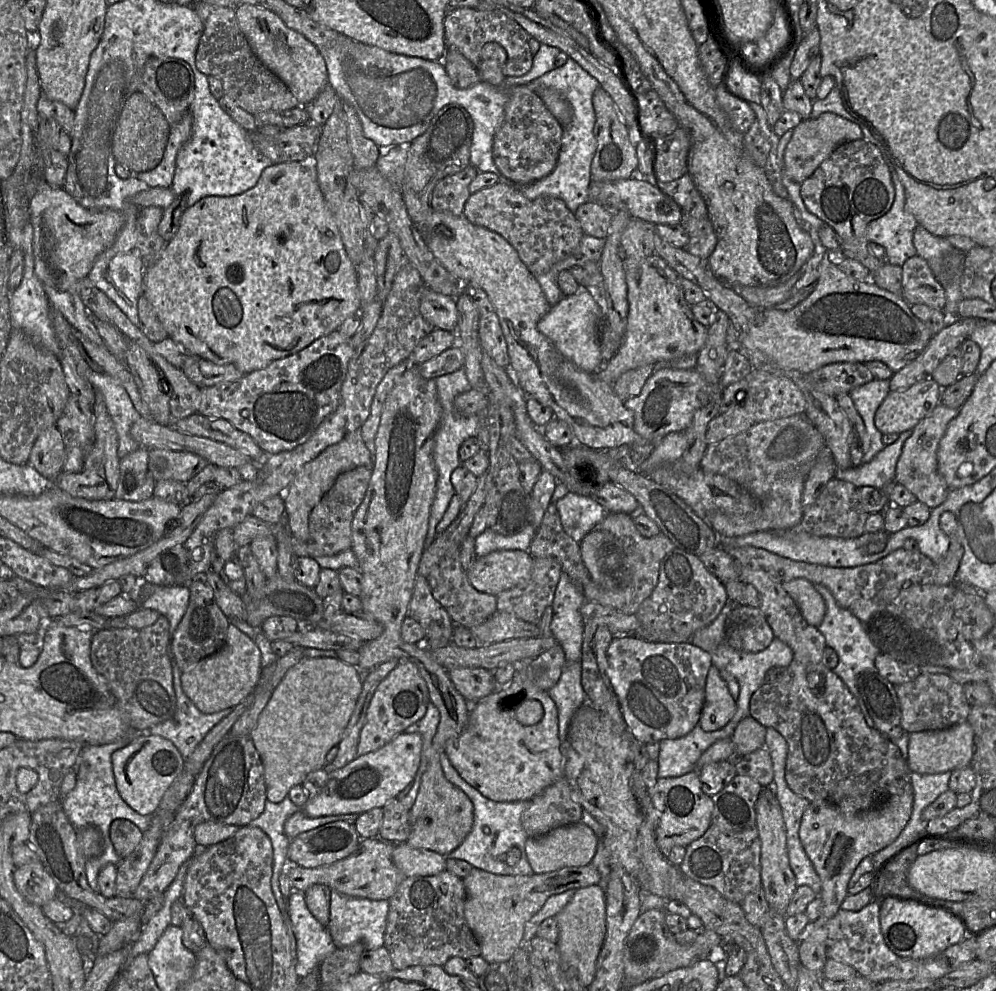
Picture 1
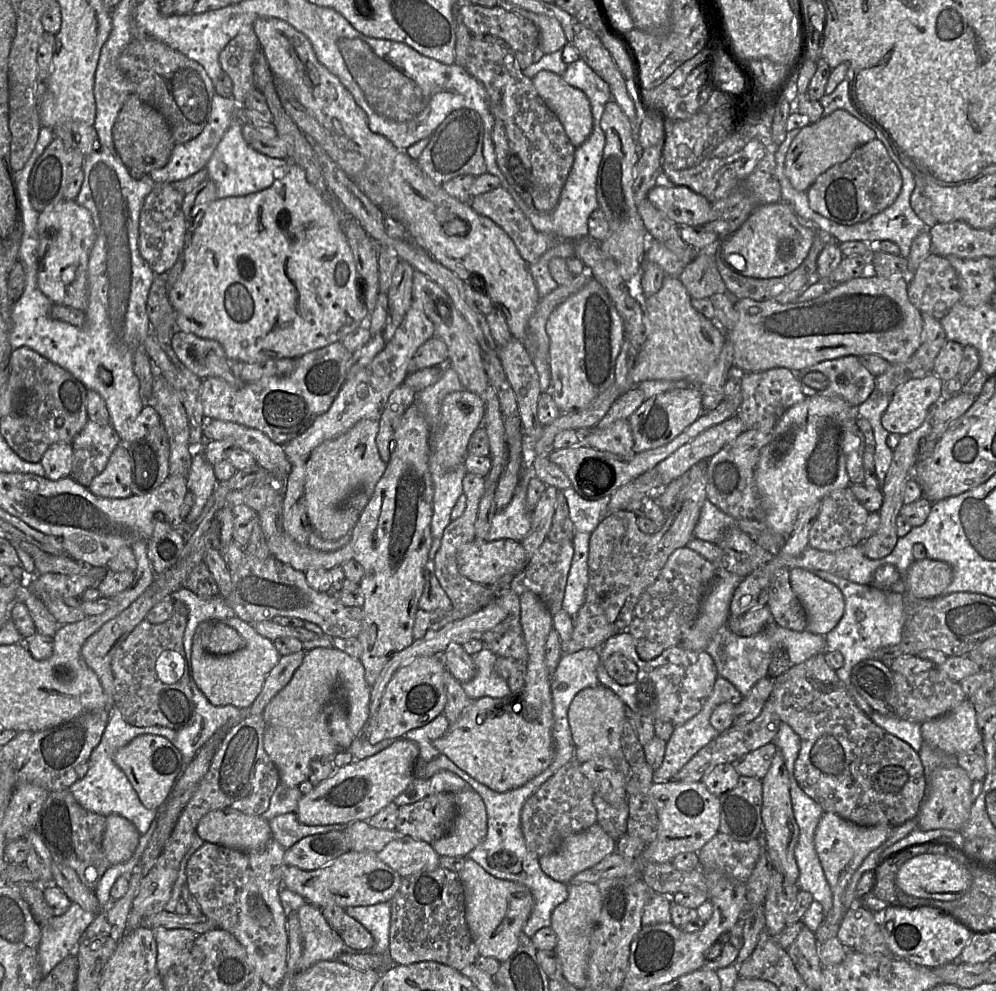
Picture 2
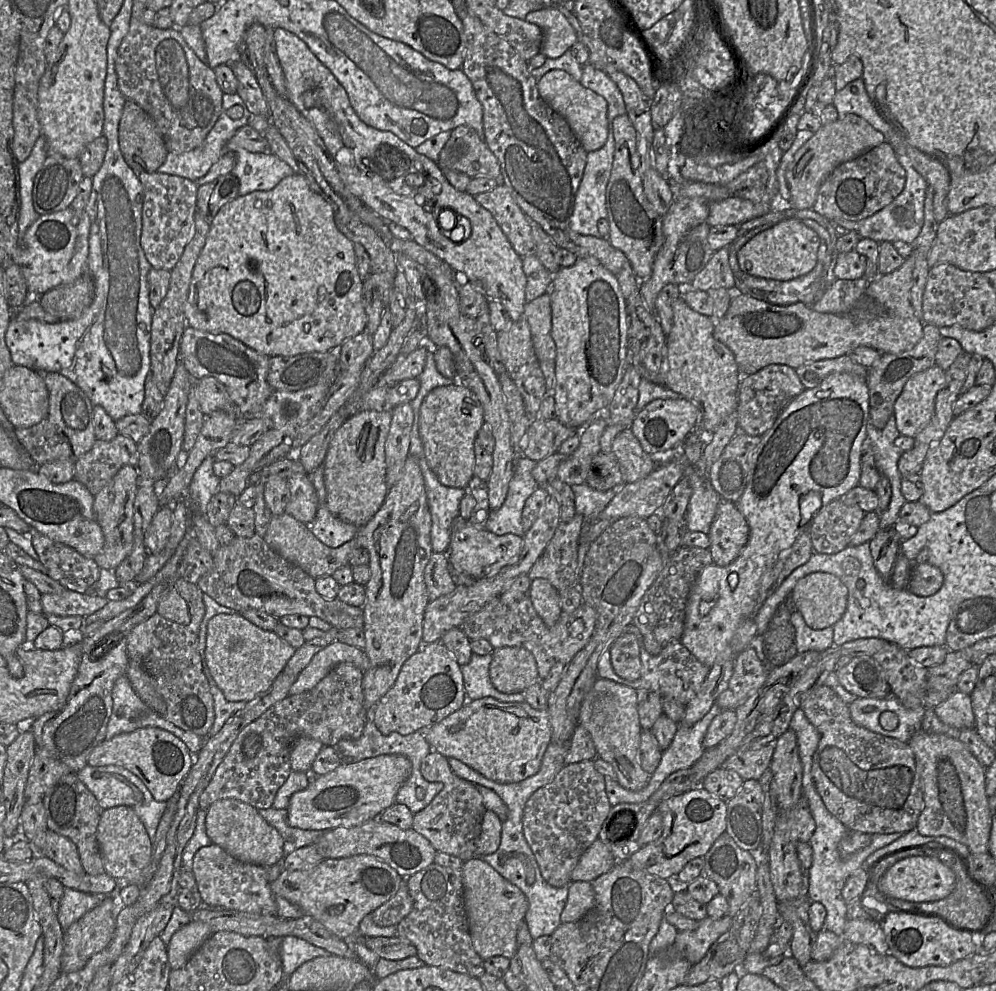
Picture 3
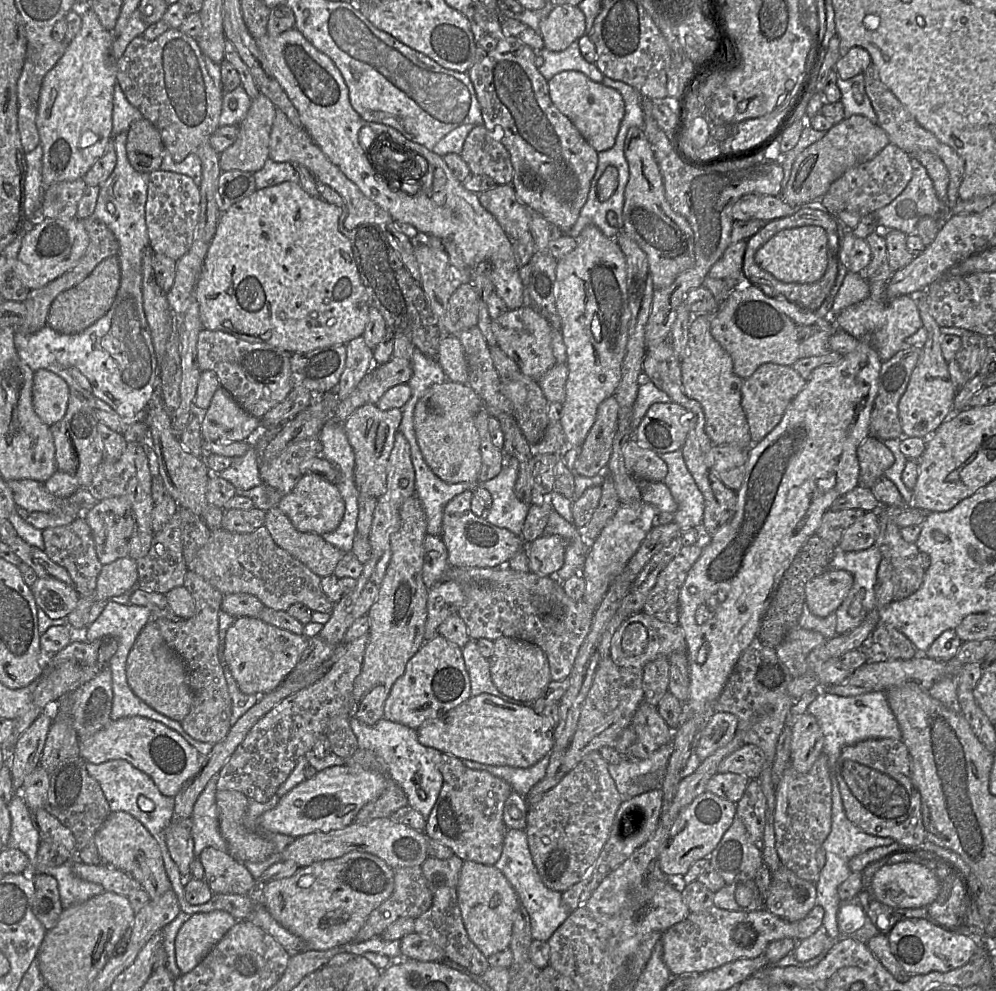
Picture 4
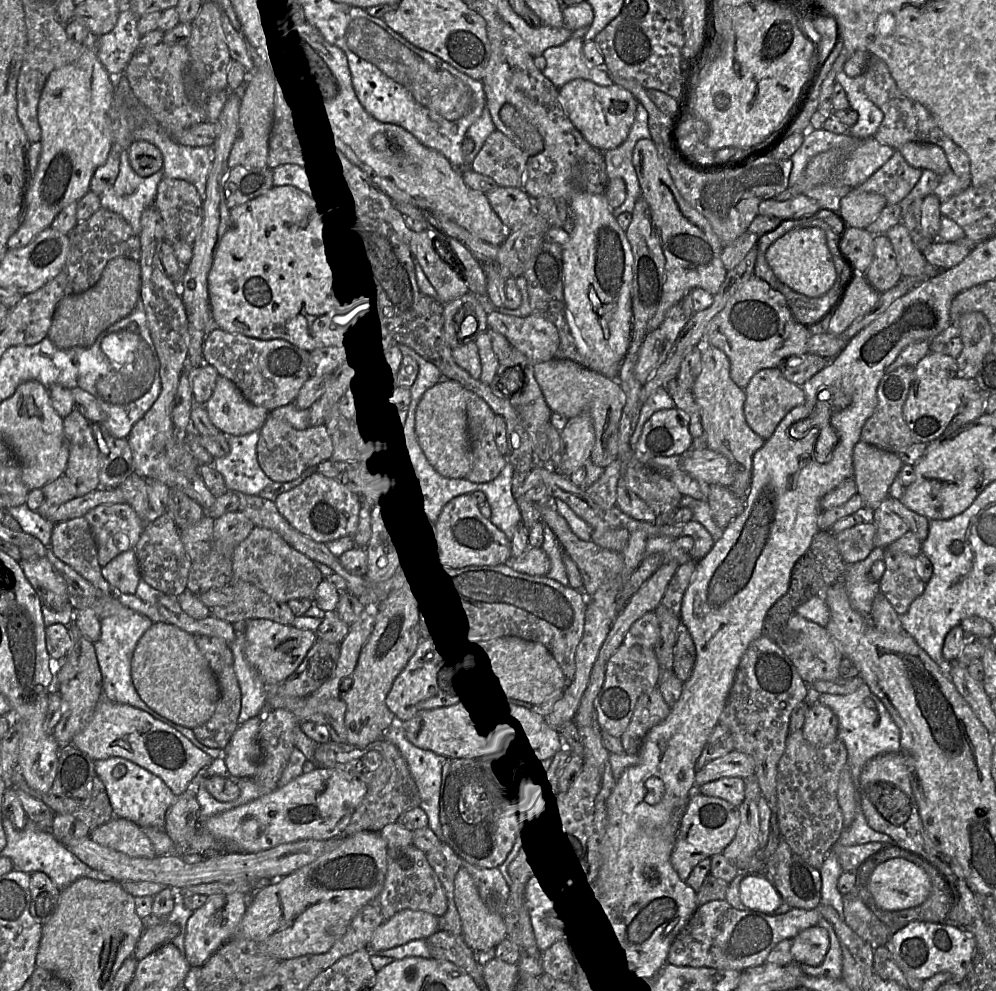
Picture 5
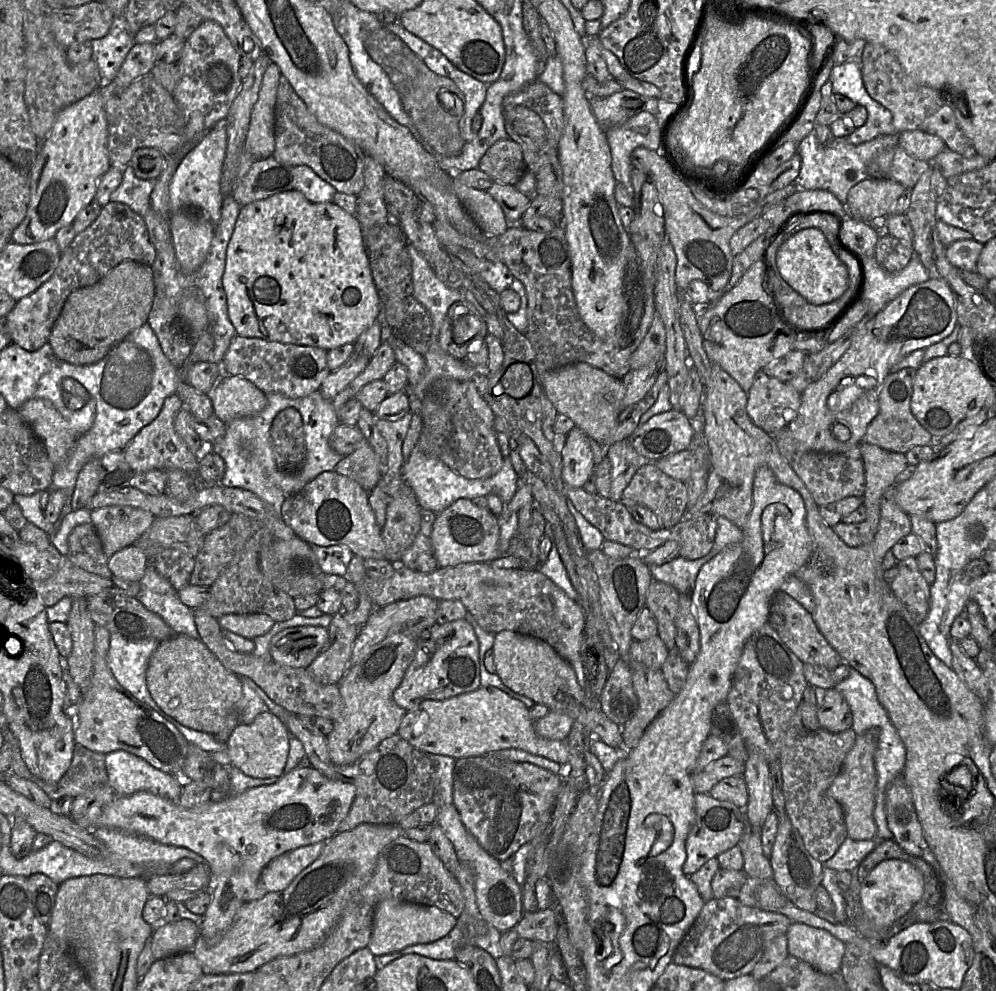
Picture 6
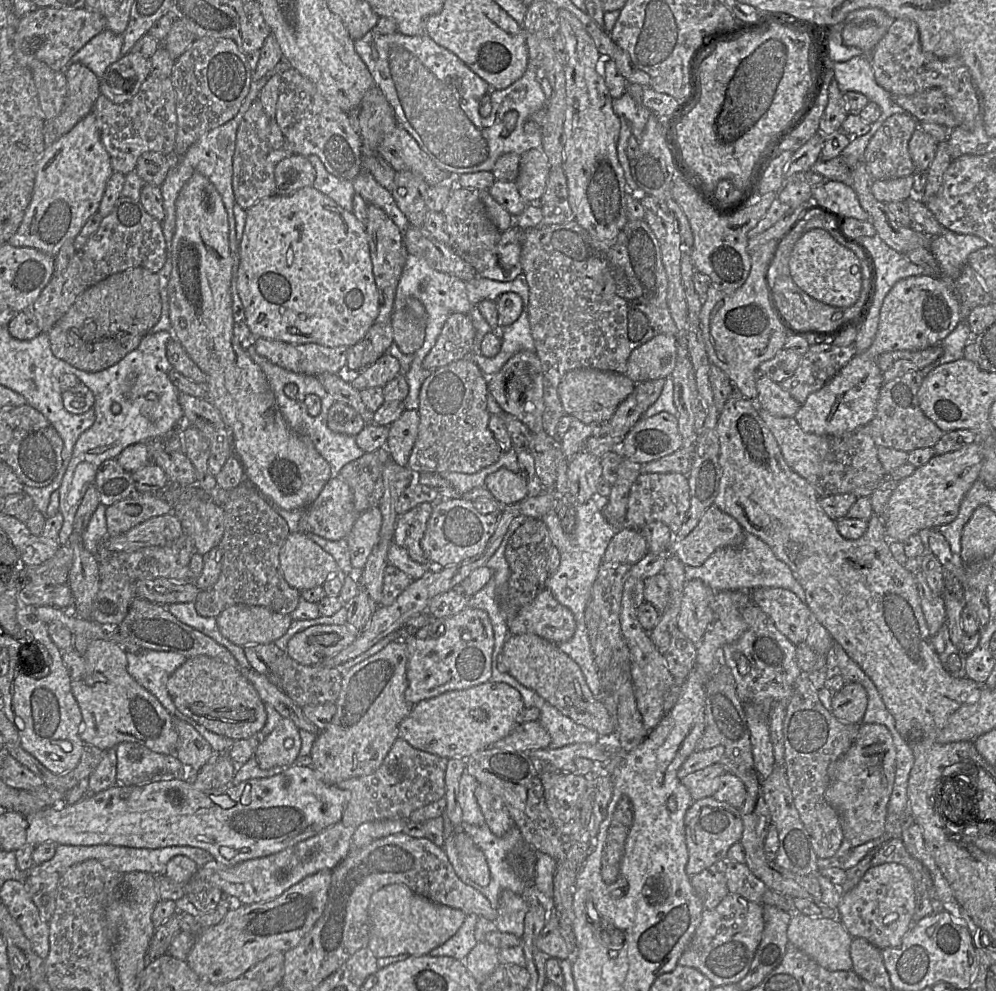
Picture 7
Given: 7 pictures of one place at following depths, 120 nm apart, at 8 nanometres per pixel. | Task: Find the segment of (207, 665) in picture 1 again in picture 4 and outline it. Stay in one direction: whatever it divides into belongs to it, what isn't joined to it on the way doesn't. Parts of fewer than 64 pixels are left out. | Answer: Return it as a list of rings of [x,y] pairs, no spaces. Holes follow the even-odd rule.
[[[236,617],[223,639],[222,660],[240,691],[264,695],[274,690],[295,668],[309,645],[308,637],[265,623],[257,617]]]

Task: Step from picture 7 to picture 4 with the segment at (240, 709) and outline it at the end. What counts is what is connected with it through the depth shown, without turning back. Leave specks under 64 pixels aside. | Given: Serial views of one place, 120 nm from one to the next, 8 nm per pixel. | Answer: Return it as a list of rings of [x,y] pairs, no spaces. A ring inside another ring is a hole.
[[[150,621],[137,636],[126,661],[127,683],[133,693],[153,710],[181,722],[191,710],[193,698],[183,659],[163,639]]]

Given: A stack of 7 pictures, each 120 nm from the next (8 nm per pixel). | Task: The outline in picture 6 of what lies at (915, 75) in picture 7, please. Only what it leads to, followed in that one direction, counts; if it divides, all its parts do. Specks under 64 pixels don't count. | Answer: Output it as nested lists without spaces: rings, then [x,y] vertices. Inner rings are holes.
[[[867,43],[861,55],[861,74],[870,97],[891,112],[895,133],[919,130],[937,136],[948,149],[965,158],[976,155],[973,144],[958,125],[953,102],[948,101],[944,92],[914,81],[891,51],[881,45]]]

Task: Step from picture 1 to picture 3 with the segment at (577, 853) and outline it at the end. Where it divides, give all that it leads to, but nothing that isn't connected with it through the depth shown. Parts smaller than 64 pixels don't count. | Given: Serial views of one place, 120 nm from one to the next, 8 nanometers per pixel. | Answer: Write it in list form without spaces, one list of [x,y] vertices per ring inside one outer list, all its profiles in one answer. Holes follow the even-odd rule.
[[[598,838],[581,855],[571,873],[571,882],[592,882],[617,864],[610,850]]]

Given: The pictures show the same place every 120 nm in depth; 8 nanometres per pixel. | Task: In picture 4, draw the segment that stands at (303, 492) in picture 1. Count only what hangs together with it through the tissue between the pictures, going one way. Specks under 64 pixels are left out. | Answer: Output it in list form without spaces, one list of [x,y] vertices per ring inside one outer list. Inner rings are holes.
[[[367,403],[359,407],[343,423],[355,455],[354,480],[359,494],[366,494],[379,499],[385,493],[388,459],[393,449],[395,435],[399,430],[402,416],[402,409],[382,411],[377,405]]]

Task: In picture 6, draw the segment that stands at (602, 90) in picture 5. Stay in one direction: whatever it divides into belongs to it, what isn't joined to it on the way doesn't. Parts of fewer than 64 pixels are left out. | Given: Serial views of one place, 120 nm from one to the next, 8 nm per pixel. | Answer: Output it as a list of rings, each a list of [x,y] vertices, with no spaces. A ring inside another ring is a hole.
[[[623,89],[607,97],[590,97],[589,102],[596,120],[604,130],[607,130],[624,123],[641,111],[656,116],[659,99]]]

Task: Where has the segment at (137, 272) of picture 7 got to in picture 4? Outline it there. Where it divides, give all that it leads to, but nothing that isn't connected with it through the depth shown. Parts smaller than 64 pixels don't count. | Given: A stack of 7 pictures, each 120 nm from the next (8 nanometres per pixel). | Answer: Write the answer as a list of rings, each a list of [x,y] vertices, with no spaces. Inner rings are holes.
[[[117,256],[102,260],[83,281],[56,296],[49,307],[47,325],[62,334],[83,331],[107,313],[119,285],[120,265]]]

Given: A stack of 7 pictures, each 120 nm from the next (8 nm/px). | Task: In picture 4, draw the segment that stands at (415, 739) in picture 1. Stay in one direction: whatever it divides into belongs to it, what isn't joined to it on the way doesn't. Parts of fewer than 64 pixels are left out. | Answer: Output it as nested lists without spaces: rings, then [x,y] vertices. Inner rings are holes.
[[[350,765],[328,767],[279,798],[273,809],[259,817],[259,827],[294,838],[342,829],[352,824],[360,809],[376,800],[385,788],[386,777],[380,772]]]

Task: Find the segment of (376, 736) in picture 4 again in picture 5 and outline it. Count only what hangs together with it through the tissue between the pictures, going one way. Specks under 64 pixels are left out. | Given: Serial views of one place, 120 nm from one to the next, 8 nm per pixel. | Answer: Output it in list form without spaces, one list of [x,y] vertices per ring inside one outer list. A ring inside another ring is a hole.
[[[396,717],[391,726],[384,732],[380,740],[394,744],[406,760],[409,771],[418,787],[422,808],[428,816],[428,827],[443,842],[439,823],[440,790],[442,767],[447,760],[443,755],[436,754],[413,745],[406,737],[404,722]]]

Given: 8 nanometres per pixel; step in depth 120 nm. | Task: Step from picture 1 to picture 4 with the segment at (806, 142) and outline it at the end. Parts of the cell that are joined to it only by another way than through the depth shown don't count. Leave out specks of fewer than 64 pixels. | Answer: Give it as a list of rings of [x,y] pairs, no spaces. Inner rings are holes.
[[[853,115],[844,119],[827,131],[822,139],[808,146],[797,156],[781,197],[792,207],[818,201],[846,170],[871,160],[889,143],[886,132],[866,117]]]

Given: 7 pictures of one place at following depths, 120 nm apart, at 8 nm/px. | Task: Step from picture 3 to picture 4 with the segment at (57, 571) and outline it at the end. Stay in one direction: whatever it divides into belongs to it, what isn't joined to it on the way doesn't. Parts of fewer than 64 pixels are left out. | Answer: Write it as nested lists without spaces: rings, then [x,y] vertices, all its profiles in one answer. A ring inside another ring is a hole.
[[[83,516],[77,517],[69,524],[42,530],[42,537],[44,552],[54,563],[68,571],[78,595],[91,597],[96,588],[97,576],[103,565],[97,558],[91,529]]]

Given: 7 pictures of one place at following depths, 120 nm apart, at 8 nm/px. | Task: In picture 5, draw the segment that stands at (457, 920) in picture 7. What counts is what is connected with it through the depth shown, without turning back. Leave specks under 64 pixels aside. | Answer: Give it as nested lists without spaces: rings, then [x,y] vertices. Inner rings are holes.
[[[406,909],[380,925],[368,947],[374,951],[388,950],[413,940],[426,940],[438,931],[438,916]]]

